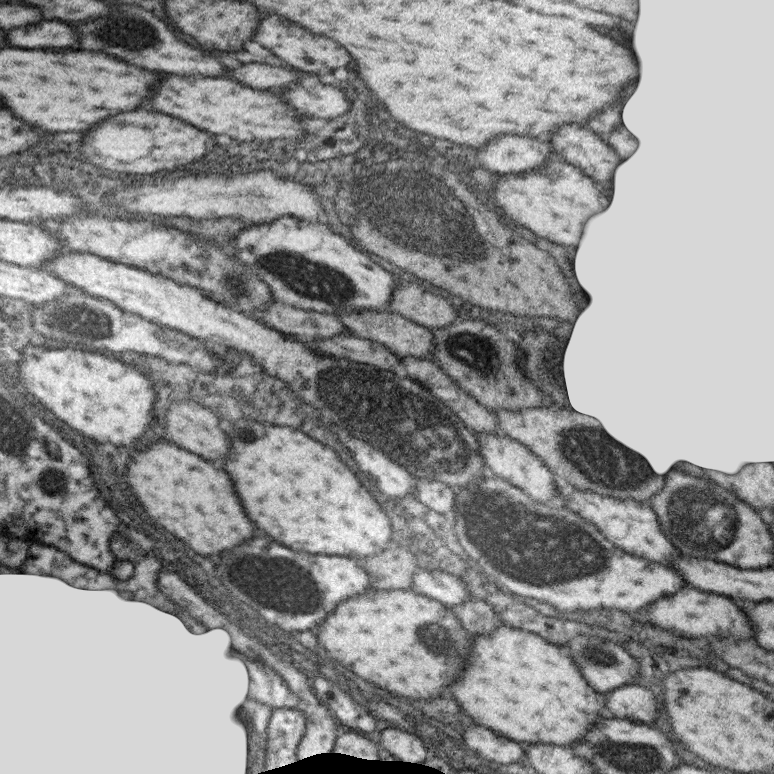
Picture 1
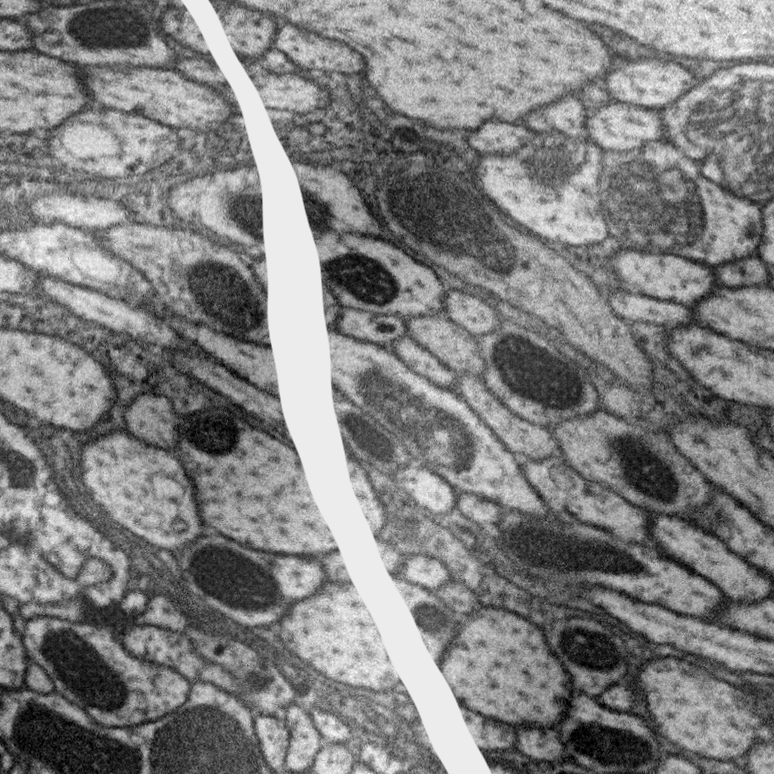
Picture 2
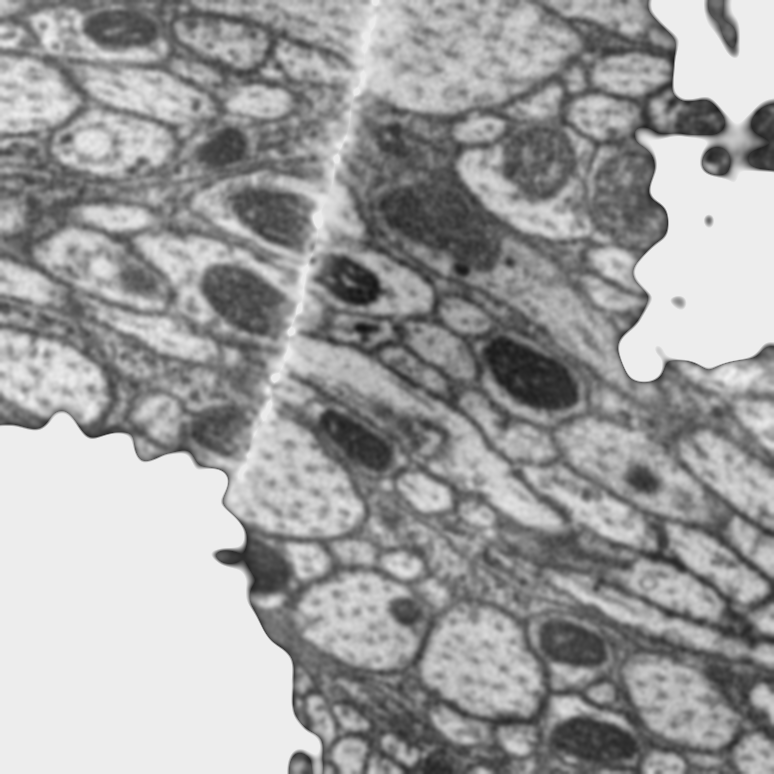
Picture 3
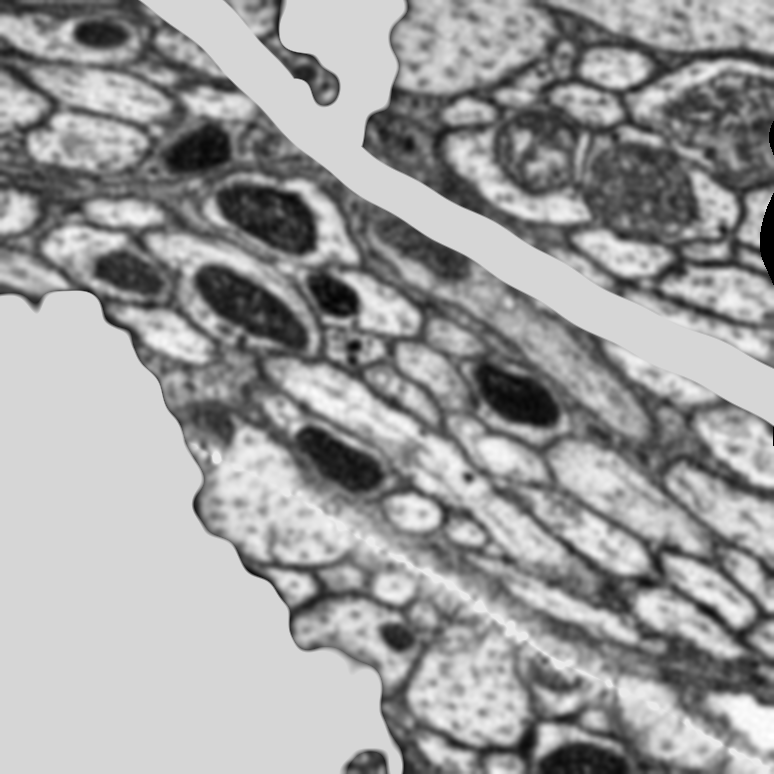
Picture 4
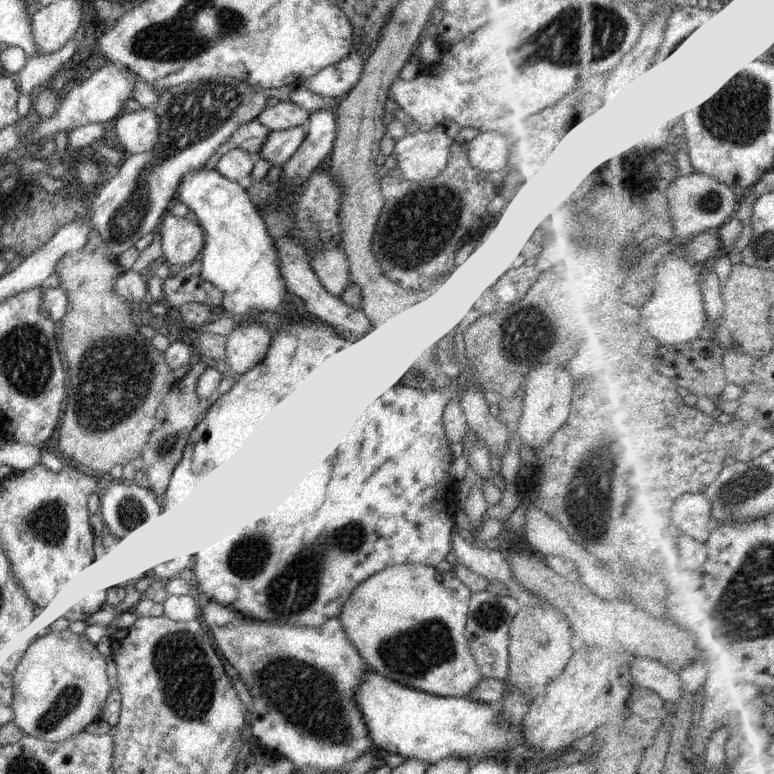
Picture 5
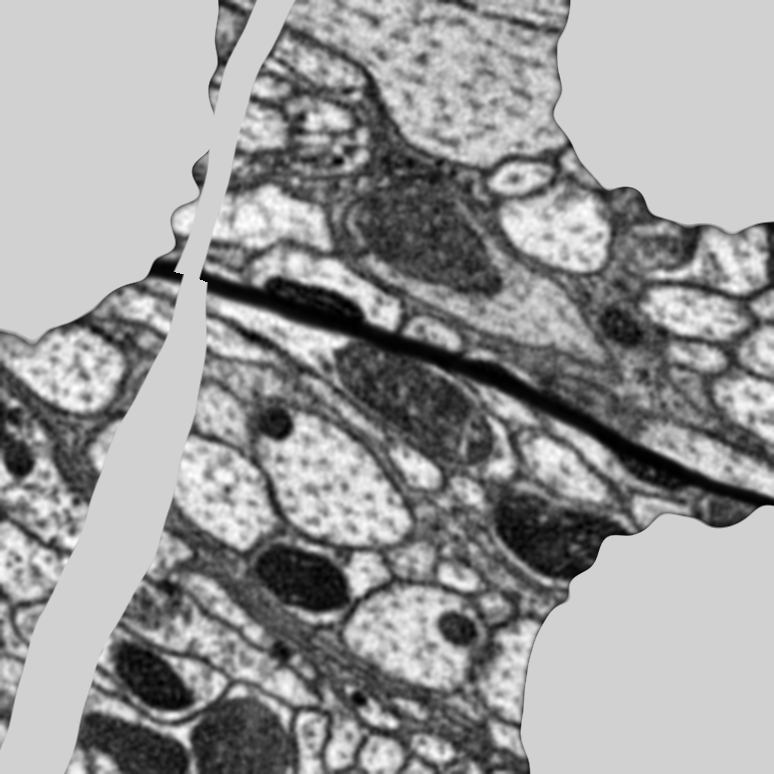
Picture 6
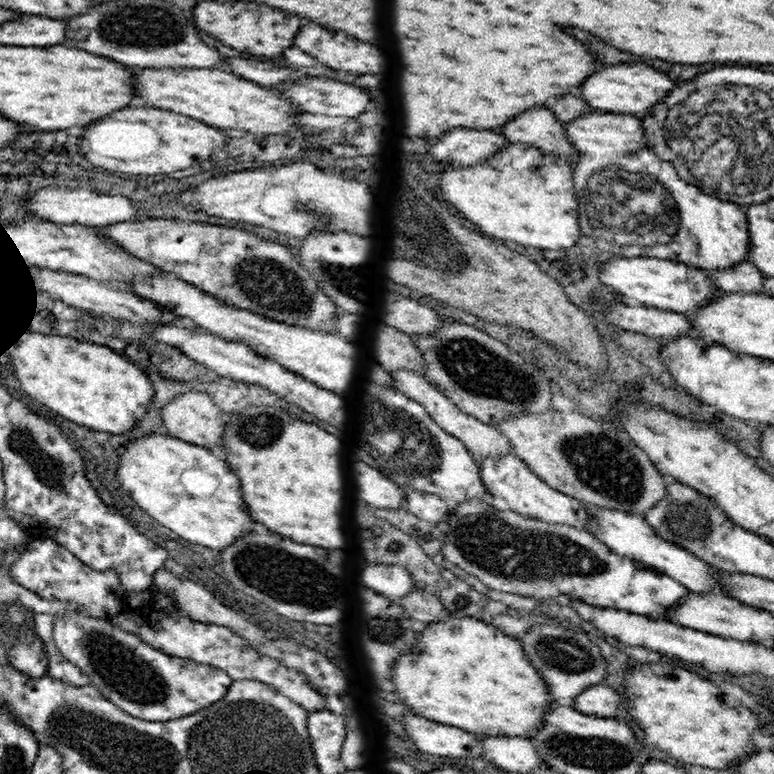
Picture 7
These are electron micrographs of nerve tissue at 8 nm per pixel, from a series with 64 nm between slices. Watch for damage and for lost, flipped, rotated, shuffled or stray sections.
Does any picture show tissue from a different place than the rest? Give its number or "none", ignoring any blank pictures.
5

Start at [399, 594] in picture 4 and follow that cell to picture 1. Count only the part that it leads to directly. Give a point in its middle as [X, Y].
[447, 589]

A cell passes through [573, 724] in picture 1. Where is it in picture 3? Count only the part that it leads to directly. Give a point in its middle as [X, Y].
[475, 658]

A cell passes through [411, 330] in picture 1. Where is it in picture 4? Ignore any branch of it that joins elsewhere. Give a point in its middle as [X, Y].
[433, 370]

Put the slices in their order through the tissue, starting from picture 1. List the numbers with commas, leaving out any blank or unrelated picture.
1, 6, 7, 2, 3, 4

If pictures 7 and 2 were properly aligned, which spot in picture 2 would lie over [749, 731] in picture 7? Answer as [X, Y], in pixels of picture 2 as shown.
[768, 728]

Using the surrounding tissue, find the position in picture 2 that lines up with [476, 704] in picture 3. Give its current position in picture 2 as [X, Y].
[491, 706]

